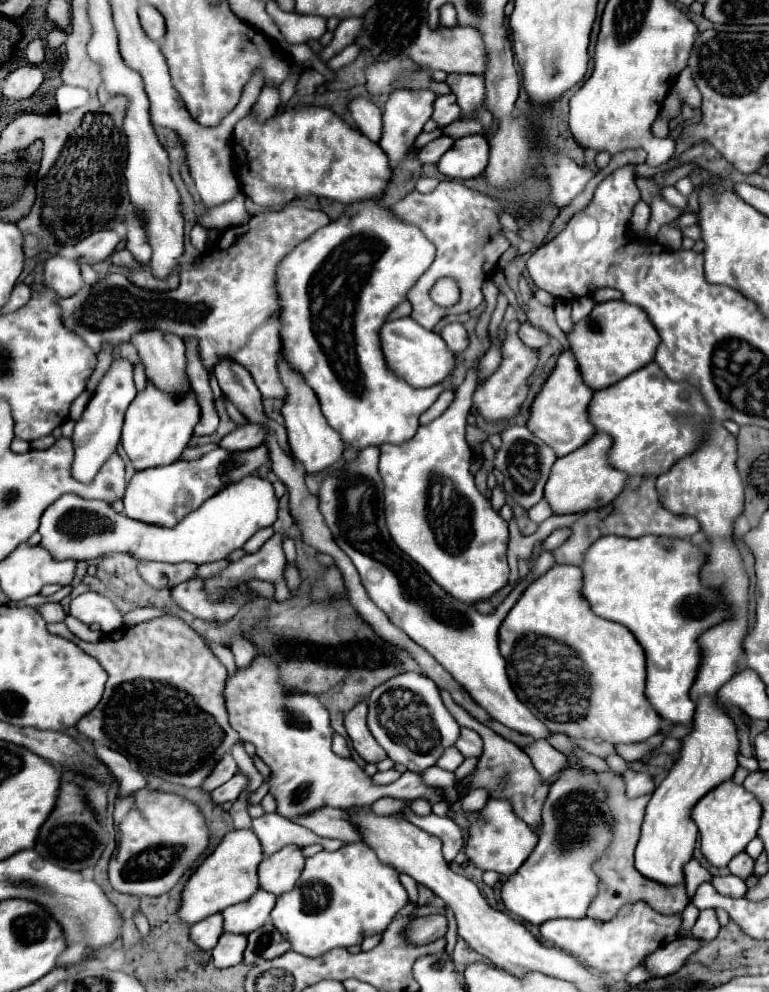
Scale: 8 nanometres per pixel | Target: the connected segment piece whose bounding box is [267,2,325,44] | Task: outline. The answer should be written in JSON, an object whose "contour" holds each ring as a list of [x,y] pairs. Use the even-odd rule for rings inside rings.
{"contour":[[[267,2],[267,12],[279,26],[281,34],[289,44],[303,44],[309,40],[319,40],[325,34],[325,18],[321,16],[299,16],[283,12],[277,2]]]}

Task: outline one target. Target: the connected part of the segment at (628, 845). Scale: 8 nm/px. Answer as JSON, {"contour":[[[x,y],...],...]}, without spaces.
{"contour":[[[599,774],[599,780],[601,780],[601,786],[605,786],[605,790],[607,790],[609,808],[611,808],[613,818],[615,818],[615,822],[613,822],[615,840],[609,846],[605,858],[599,860],[597,866],[595,866],[597,874],[601,876],[601,888],[599,888],[597,898],[589,906],[587,916],[595,918],[595,920],[609,922],[609,920],[613,920],[617,916],[617,912],[619,912],[621,906],[631,904],[631,902],[645,902],[655,912],[665,914],[665,916],[671,916],[671,914],[677,914],[677,912],[681,914],[683,908],[689,902],[687,894],[685,894],[685,886],[667,888],[667,886],[655,884],[653,880],[647,880],[645,876],[641,876],[635,870],[635,866],[633,866],[633,852],[635,852],[635,846],[637,846],[639,836],[641,836],[641,824],[643,824],[643,816],[645,816],[645,806],[651,800],[651,794],[637,796],[637,798],[627,798],[627,794],[625,794],[625,782],[623,782],[621,776]]]}

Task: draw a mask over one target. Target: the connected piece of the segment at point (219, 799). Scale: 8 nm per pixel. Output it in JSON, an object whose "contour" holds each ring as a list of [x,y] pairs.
{"contour":[[[237,772],[237,776],[233,776],[233,780],[225,782],[221,788],[213,790],[211,796],[213,796],[213,802],[215,804],[225,804],[225,802],[233,802],[237,800],[237,796],[249,786],[249,778],[241,772]]]}

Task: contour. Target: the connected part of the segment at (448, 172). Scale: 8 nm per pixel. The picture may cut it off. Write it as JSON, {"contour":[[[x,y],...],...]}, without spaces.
{"contour":[[[473,134],[455,140],[453,148],[441,156],[437,168],[441,174],[457,180],[467,180],[483,174],[489,162],[489,142],[485,136]]]}

